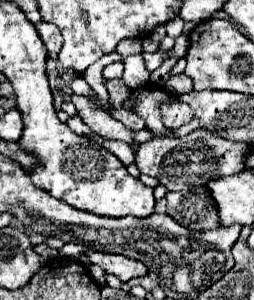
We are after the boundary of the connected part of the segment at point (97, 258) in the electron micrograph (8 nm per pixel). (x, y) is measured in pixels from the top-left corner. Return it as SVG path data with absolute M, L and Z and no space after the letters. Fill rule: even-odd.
M89 253L89 259L93 265L99 265L103 271L113 273L121 281L129 281L135 277L147 275L147 267L135 259L127 259L125 255L107 255L107 253Z

